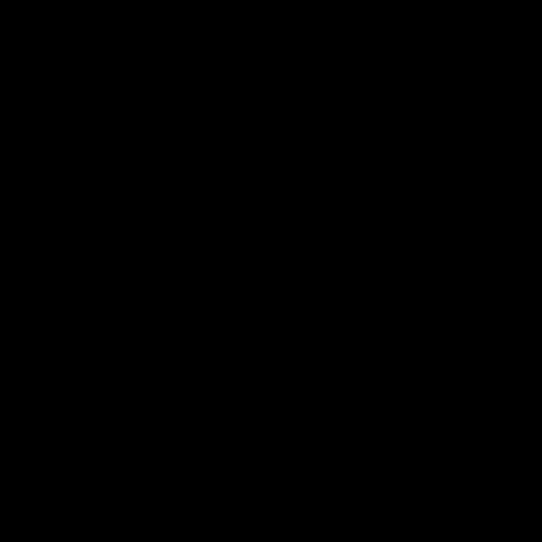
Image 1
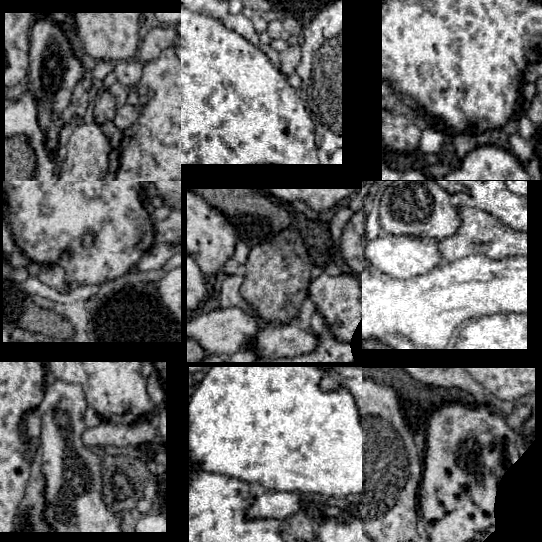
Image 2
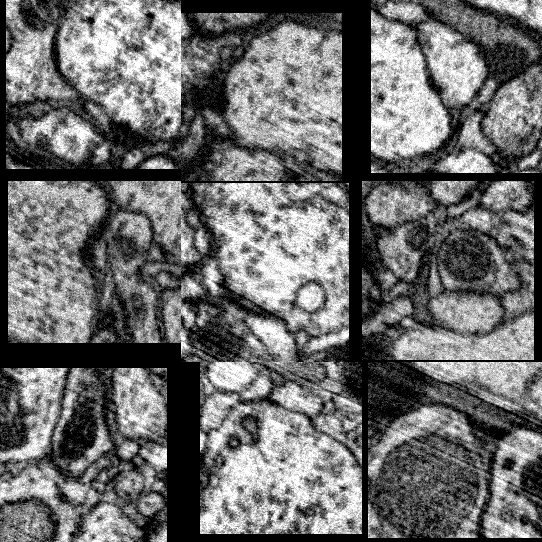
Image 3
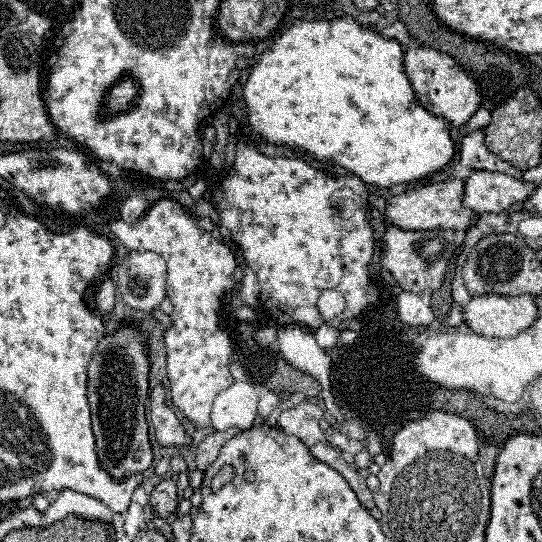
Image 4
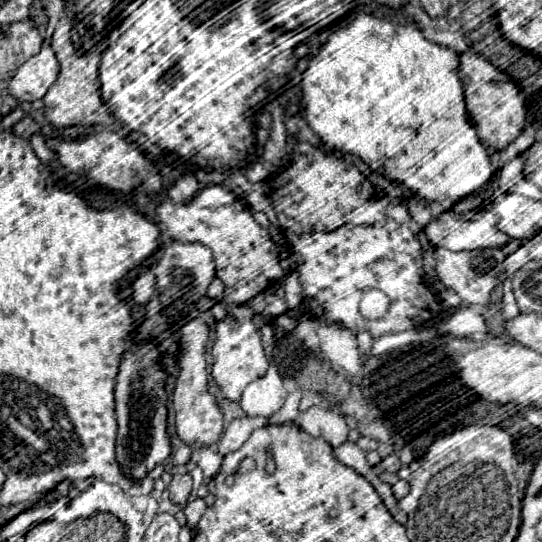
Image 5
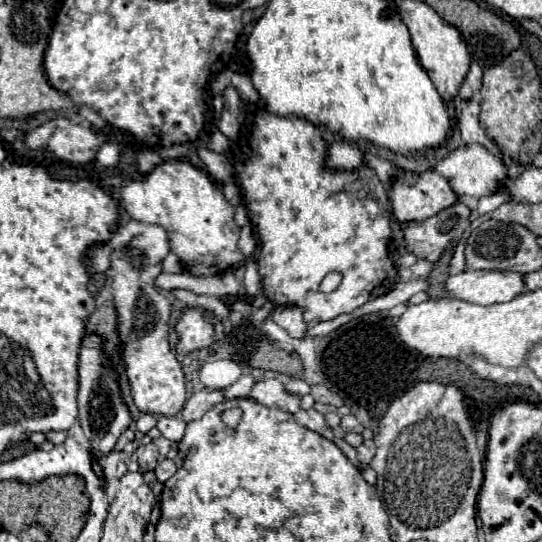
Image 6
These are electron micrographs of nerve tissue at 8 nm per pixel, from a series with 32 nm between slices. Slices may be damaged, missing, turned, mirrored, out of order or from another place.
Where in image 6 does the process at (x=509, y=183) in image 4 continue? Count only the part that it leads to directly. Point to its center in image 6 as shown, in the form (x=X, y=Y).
(x=474, y=172)

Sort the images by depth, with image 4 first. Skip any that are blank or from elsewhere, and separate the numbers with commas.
4, 5, 3, 6, 2

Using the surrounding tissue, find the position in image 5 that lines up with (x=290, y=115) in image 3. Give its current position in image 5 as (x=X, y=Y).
(x=365, y=116)

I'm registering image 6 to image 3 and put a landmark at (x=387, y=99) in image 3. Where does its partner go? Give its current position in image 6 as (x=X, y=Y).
(x=379, y=74)

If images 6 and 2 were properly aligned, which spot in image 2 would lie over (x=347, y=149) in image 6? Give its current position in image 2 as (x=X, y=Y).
(x=277, y=498)

